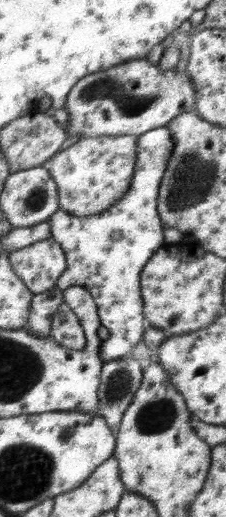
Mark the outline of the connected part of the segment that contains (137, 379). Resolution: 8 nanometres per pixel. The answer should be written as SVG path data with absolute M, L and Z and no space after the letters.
M129 358L106 361L102 367L98 415L106 420L111 429L122 422L123 413L142 383L141 374L141 364Z

